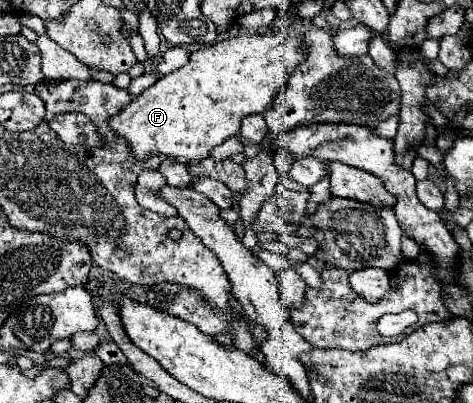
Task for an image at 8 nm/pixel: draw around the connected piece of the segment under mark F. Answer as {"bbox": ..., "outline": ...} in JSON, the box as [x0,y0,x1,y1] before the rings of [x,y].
{"bbox":[110,30,308,162],"outline":[[[286,30],[264,34],[240,34],[230,36],[224,42],[194,50],[188,64],[166,74],[154,86],[134,98],[120,114],[110,118],[110,128],[124,136],[138,160],[146,160],[154,154],[164,154],[176,162],[200,162],[210,156],[212,148],[240,132],[240,122],[248,114],[262,114],[270,108],[276,94],[286,88],[290,74],[304,60],[308,46],[302,36],[290,36]]]}

